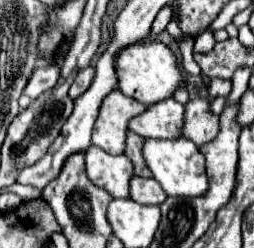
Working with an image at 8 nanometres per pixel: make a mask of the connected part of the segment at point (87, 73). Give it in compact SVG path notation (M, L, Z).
M88 66L84 70L78 70L78 74L76 74L76 96L86 92L86 88L92 84L92 78L94 78L94 68L92 66Z

